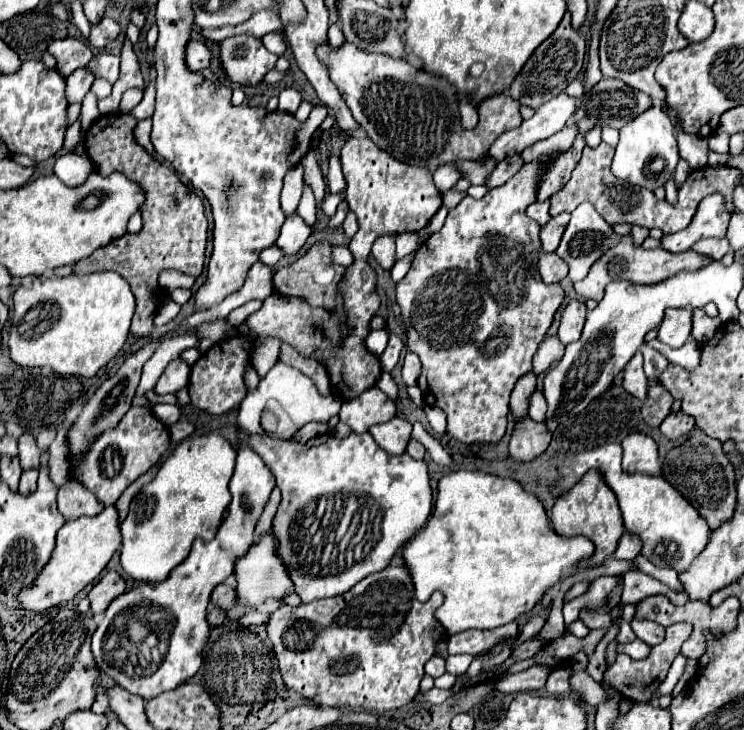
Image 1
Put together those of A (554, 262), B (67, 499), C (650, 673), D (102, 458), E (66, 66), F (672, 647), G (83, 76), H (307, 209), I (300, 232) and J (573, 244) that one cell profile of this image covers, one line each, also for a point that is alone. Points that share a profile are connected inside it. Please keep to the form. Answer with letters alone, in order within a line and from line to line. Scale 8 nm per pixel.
A
B
C F
D
E
G
H
I
J

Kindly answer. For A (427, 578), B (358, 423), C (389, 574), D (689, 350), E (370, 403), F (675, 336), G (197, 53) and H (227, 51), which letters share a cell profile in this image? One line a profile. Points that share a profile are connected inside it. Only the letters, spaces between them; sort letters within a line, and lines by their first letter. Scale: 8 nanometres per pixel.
A
B E
C
D
F
G
H

